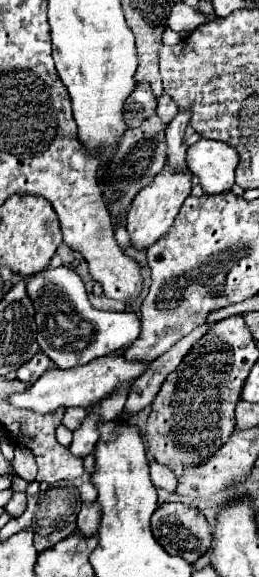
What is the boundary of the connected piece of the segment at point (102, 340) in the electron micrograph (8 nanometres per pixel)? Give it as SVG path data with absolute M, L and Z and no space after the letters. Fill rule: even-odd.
M67 266L43 270L27 280L29 296L37 306L37 342L59 368L87 364L99 356L131 346L141 330L135 312L101 312L87 298L81 278Z

